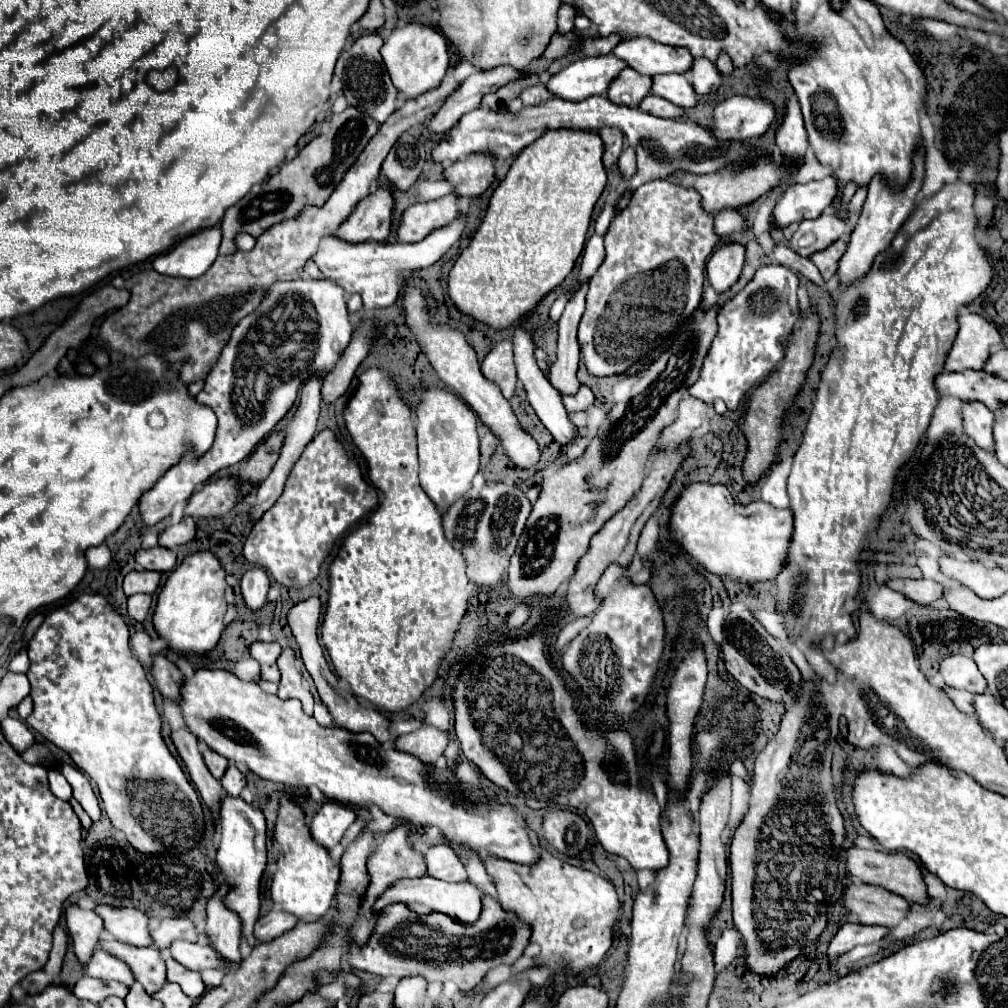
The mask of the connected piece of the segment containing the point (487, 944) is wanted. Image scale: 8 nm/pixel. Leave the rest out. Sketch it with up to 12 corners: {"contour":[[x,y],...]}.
{"contour":[[484,896],[472,928],[384,908],[352,968],[470,992],[530,928]]}

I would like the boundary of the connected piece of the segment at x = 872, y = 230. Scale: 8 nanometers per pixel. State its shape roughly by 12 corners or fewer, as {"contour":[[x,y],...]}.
{"contour":[[922,150],[914,178],[892,192],[880,176],[848,248],[838,262],[840,286],[866,276],[912,212],[924,178]]}

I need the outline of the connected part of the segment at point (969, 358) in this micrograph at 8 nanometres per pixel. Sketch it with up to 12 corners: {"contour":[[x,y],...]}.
{"contour":[[960,312],[944,370],[980,370],[998,330],[978,314]]}

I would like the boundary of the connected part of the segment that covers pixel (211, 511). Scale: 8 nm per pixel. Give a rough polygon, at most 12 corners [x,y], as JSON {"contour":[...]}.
{"contour":[[230,478],[204,484],[184,518],[224,516],[250,486]]}

